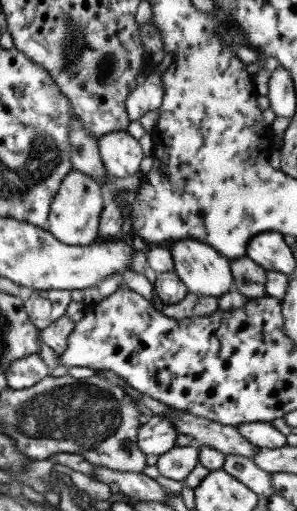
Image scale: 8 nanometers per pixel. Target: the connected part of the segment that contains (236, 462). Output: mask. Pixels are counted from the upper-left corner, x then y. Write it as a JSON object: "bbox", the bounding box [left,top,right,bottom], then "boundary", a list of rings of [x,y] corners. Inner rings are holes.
{"bbox":[221,454,276,495],"boundary":[[[234,454],[225,455],[221,468],[256,495],[276,495],[271,486],[270,473],[260,469],[250,458]]]}

